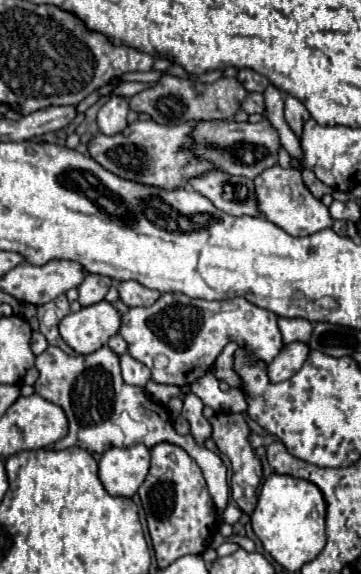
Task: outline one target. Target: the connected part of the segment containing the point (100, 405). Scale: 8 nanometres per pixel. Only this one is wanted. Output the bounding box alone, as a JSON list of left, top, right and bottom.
[34,345,230,509]

